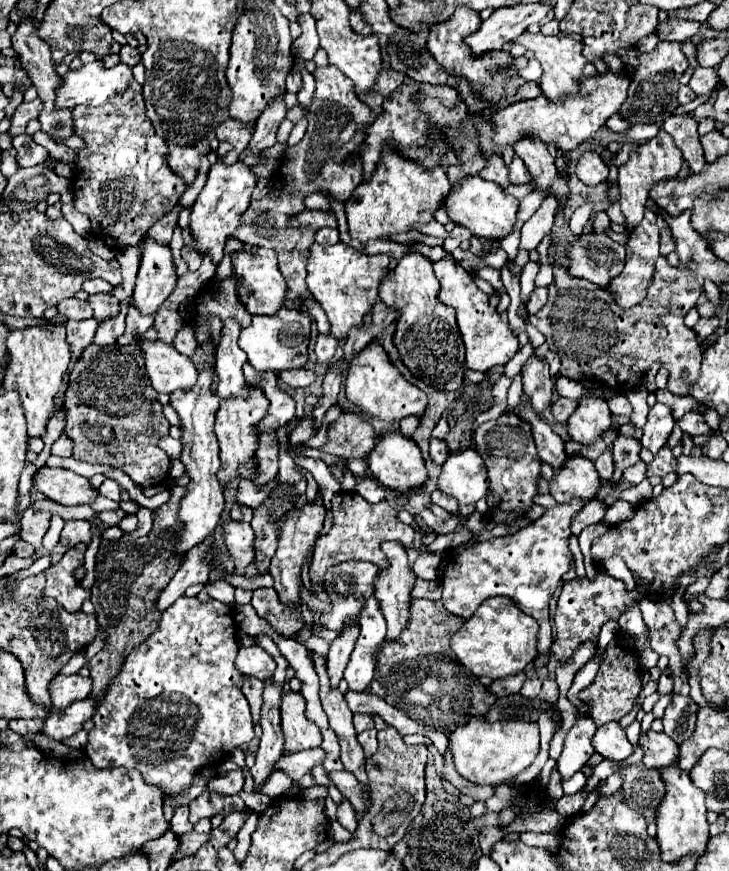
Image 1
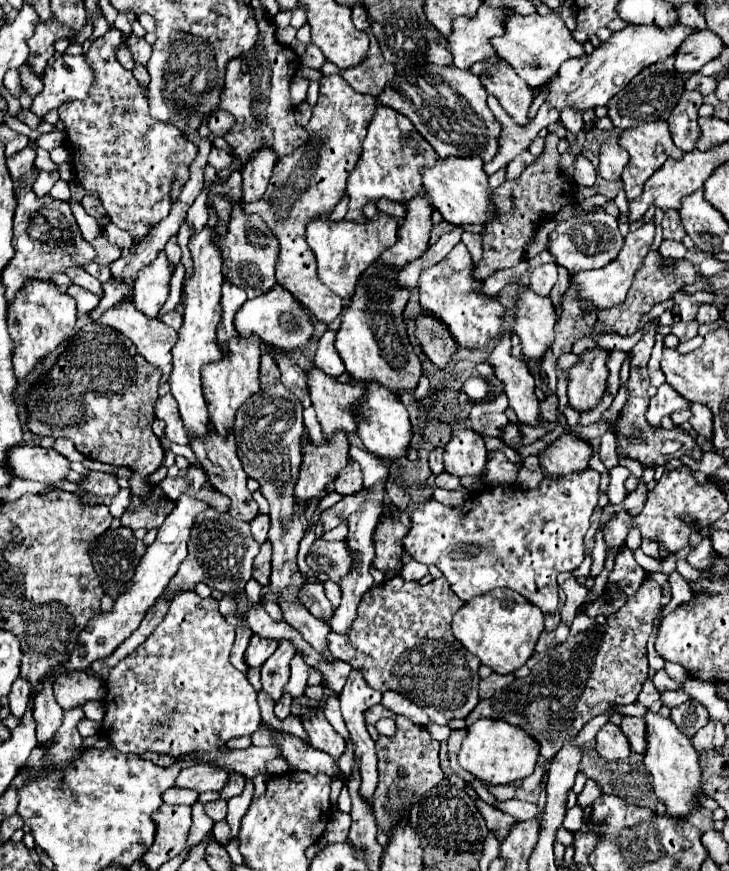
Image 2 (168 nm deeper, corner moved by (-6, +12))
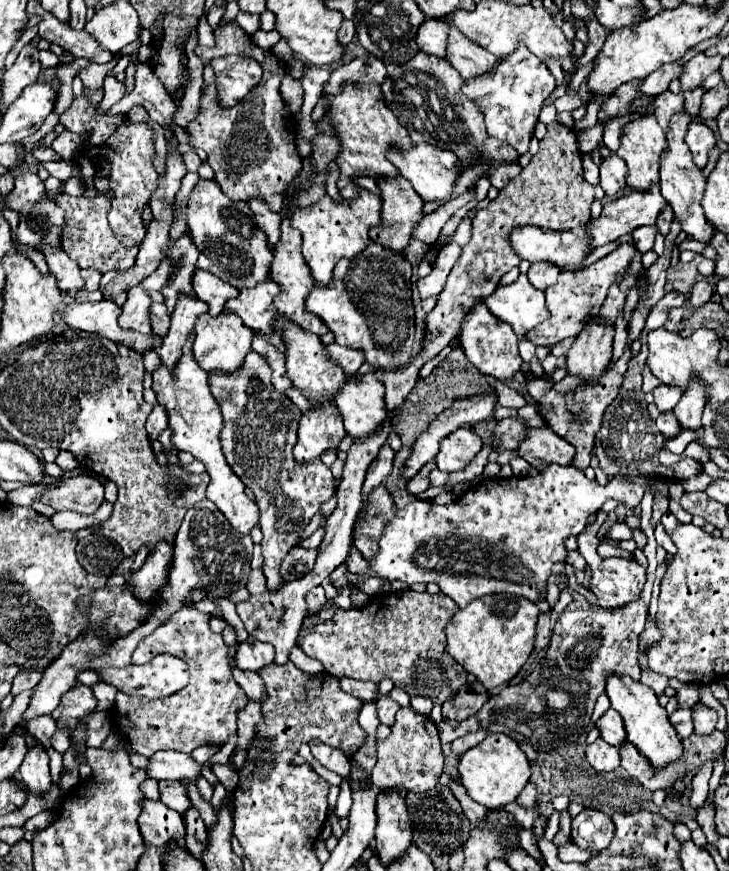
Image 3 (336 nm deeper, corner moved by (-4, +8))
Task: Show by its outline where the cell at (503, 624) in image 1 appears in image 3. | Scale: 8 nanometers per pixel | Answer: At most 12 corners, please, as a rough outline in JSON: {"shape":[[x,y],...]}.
{"shape":[[490,594],[458,610],[446,650],[484,684],[534,650],[538,606]]}

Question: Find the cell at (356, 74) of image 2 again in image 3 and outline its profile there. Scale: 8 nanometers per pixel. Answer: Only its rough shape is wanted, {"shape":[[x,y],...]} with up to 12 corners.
{"shape":[[366,54],[332,70],[324,94],[340,94],[344,82],[380,84],[386,66]]}

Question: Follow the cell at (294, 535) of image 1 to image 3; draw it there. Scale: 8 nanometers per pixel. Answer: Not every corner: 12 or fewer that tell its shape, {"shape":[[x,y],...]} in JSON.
{"shape":[[334,402],[300,418],[298,464],[338,450],[346,436]]}

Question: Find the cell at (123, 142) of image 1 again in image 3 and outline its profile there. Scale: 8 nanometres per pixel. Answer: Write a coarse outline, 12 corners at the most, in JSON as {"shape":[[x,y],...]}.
{"shape":[[86,92],[60,116],[84,136],[84,158],[112,192],[108,222],[140,246],[142,212],[158,188],[154,130],[100,114]]}

